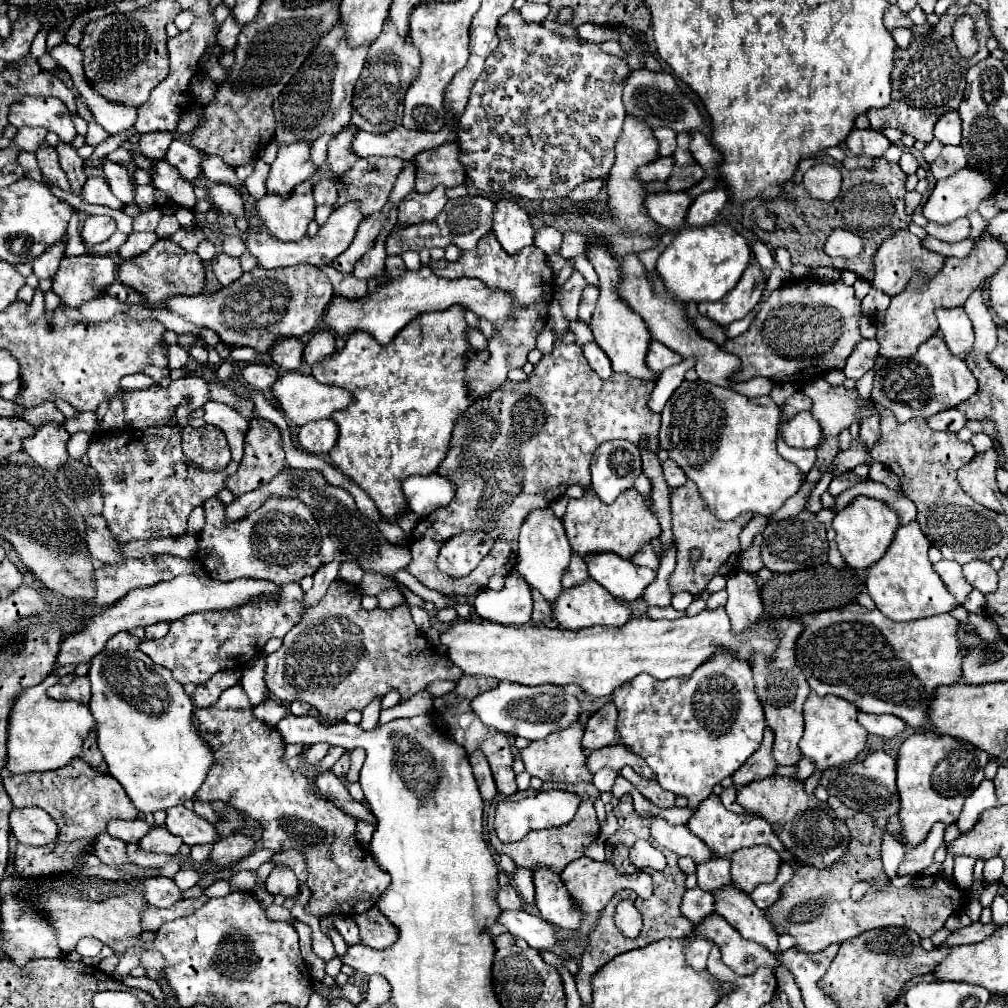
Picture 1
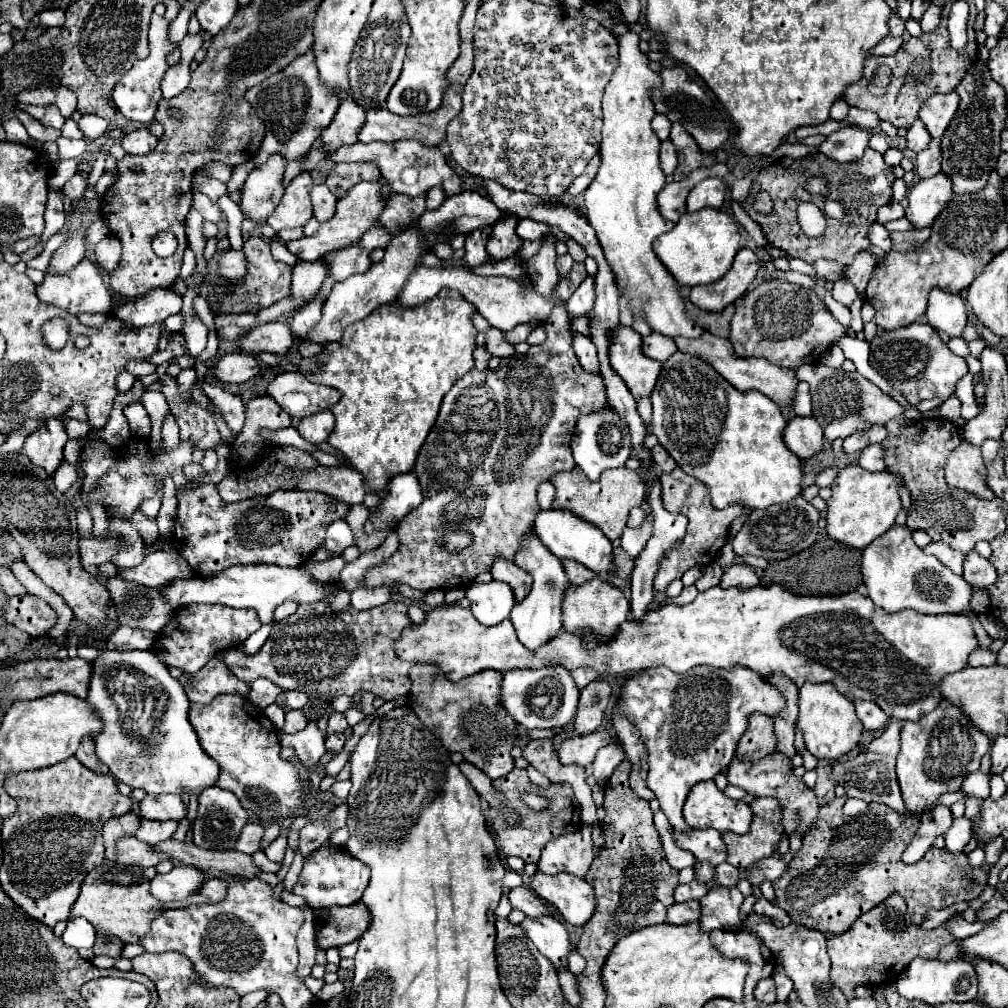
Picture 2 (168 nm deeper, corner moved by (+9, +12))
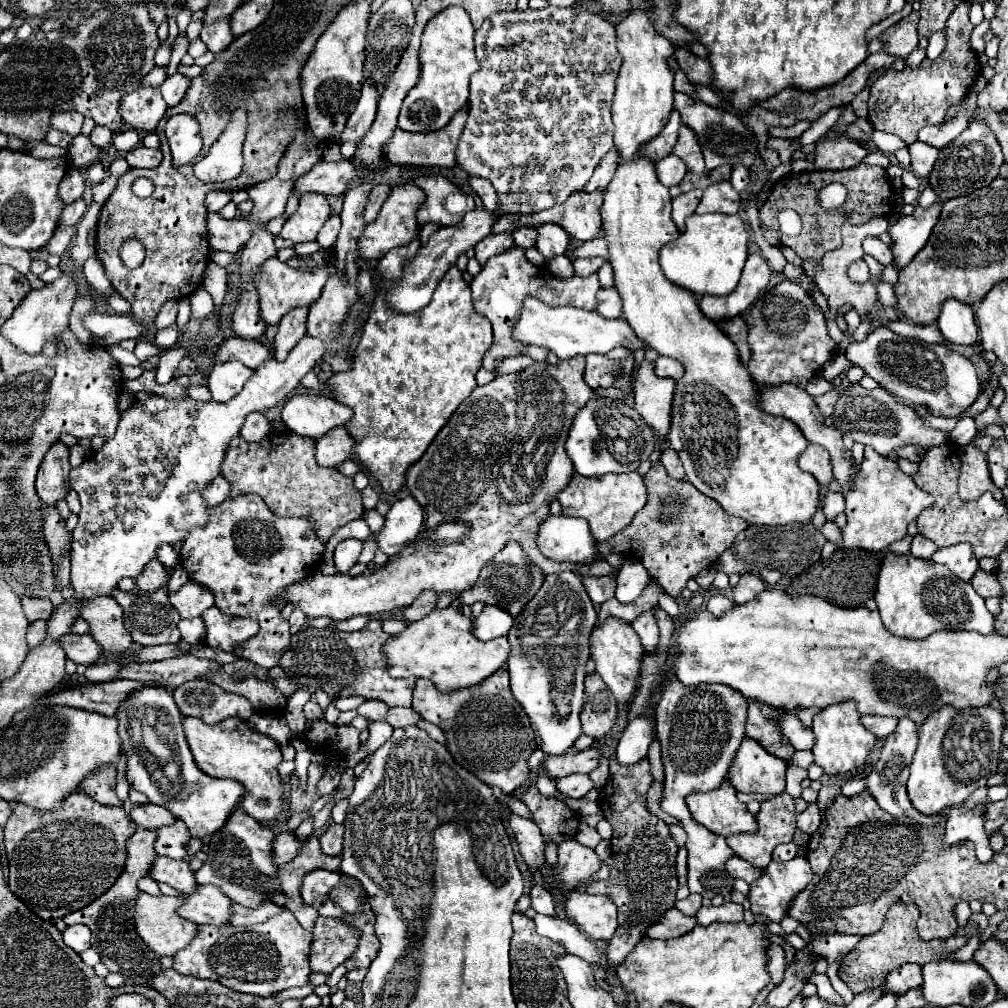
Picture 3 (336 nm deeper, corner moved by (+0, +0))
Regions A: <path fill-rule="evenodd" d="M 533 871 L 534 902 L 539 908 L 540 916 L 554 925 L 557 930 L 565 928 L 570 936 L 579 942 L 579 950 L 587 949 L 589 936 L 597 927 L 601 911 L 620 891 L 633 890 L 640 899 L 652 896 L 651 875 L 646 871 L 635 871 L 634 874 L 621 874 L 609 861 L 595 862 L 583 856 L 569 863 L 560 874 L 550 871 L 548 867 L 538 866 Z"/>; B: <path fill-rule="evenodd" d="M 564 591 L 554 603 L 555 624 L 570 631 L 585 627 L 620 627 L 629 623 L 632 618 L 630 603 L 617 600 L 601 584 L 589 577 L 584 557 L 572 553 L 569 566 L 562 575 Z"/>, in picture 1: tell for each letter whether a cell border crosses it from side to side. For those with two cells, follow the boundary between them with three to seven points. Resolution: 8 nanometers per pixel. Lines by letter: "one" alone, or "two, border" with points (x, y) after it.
A: two, border (560, 874), (560, 879), (566, 887), (569, 897), (580, 912), (578, 925), (570, 933)
B: two, border (588, 578), (575, 586), (564, 589)

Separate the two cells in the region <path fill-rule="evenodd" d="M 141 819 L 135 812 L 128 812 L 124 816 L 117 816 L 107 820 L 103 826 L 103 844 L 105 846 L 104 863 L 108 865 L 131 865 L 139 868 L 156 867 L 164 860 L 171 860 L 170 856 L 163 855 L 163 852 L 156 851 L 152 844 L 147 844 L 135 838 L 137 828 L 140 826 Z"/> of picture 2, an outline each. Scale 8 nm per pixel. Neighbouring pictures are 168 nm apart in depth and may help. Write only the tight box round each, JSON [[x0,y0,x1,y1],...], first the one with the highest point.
[[104,811,140,865],[117,837,171,868]]

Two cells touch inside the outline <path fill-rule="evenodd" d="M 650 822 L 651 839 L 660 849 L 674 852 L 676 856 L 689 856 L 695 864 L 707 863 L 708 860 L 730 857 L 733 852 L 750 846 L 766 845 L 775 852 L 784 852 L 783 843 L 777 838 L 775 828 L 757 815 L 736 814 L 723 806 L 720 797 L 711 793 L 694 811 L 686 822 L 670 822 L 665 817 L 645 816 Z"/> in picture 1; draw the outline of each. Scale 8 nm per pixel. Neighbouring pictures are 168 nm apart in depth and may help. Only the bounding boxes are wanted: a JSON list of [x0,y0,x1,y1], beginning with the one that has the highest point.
[[685,793,784,858],[645,816,714,864]]

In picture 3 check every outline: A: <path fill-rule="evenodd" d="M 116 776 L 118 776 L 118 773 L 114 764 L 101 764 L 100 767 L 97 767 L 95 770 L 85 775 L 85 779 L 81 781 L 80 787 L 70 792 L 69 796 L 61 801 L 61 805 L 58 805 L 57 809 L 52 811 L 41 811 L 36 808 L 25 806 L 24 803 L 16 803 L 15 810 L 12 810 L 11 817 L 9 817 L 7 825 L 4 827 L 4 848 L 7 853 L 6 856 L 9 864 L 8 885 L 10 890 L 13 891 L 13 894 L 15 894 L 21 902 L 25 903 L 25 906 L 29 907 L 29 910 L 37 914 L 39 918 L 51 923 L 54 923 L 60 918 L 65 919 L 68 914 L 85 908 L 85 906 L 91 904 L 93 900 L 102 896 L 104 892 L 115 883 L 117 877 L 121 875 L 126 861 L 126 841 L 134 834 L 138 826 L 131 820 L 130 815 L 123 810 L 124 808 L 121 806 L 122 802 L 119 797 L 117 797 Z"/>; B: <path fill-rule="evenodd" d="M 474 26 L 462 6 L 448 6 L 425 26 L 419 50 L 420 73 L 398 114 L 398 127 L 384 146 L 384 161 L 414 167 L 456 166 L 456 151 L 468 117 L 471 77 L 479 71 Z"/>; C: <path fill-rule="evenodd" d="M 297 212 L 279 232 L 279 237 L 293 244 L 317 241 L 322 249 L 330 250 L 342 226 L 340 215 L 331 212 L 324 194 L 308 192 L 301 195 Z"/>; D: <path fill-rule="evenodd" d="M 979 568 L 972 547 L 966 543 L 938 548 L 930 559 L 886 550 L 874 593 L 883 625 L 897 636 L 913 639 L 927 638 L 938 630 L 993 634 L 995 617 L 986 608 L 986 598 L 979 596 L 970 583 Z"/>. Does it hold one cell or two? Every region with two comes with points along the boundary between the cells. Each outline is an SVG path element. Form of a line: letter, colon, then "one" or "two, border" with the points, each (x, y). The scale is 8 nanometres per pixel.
A: two, border (80, 786), (100, 803), (120, 805)
B: two, border (467, 105), (464, 105), (442, 127), (436, 130), (414, 132), (397, 127)
C: two, border (331, 212), (318, 230), (316, 240)
D: two, border (929, 559), (942, 563), (951, 572), (969, 582)

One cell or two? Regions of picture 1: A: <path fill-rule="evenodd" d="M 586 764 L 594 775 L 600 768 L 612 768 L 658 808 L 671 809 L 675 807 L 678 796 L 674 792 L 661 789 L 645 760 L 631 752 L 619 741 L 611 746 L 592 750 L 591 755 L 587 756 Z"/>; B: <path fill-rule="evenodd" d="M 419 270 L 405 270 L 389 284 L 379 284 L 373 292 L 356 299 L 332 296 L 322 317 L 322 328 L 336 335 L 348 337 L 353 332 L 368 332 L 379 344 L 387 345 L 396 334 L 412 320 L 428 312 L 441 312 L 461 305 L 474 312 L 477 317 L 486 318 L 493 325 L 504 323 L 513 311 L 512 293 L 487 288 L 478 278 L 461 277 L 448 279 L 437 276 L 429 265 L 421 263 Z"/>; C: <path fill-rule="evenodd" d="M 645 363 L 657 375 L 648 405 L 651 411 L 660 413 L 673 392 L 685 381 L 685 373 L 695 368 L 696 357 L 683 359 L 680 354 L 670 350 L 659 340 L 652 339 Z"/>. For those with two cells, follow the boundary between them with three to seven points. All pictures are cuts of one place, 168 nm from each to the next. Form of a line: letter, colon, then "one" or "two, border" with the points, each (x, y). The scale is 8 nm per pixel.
A: two, border (617, 772), (625, 765), (628, 765), (643, 777), (655, 781)
B: one
C: two, border (683, 359), (667, 367), (657, 376)

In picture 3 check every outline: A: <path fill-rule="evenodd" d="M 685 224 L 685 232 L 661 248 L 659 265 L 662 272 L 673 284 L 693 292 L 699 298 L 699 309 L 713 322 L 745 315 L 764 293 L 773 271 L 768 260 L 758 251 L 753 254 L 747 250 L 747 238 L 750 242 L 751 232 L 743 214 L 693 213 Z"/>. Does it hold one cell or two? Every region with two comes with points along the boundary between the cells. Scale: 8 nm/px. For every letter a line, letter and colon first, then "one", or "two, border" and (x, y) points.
A: two, border (749, 251), (738, 282), (731, 291), (725, 295), (706, 294), (699, 298)

